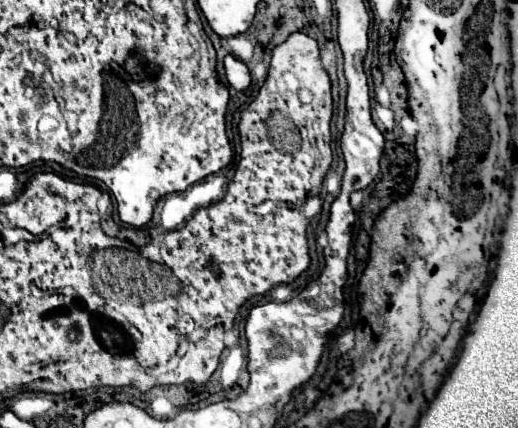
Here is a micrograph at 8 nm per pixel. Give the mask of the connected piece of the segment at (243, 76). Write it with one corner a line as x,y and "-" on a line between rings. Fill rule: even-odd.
227,55
223,63
226,79
234,89
242,91
251,84
250,71
245,63
237,60
232,55

